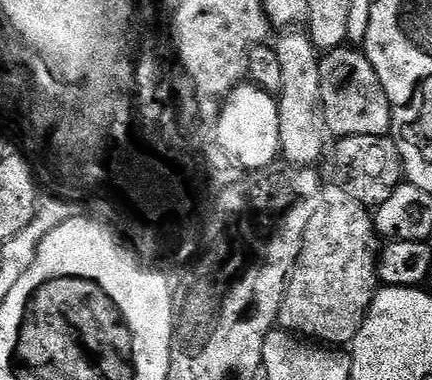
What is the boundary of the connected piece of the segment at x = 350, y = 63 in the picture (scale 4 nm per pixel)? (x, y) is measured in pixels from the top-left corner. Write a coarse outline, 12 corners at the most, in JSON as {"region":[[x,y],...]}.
{"region":[[361,50],[320,59],[331,136],[389,136],[390,102]]}

